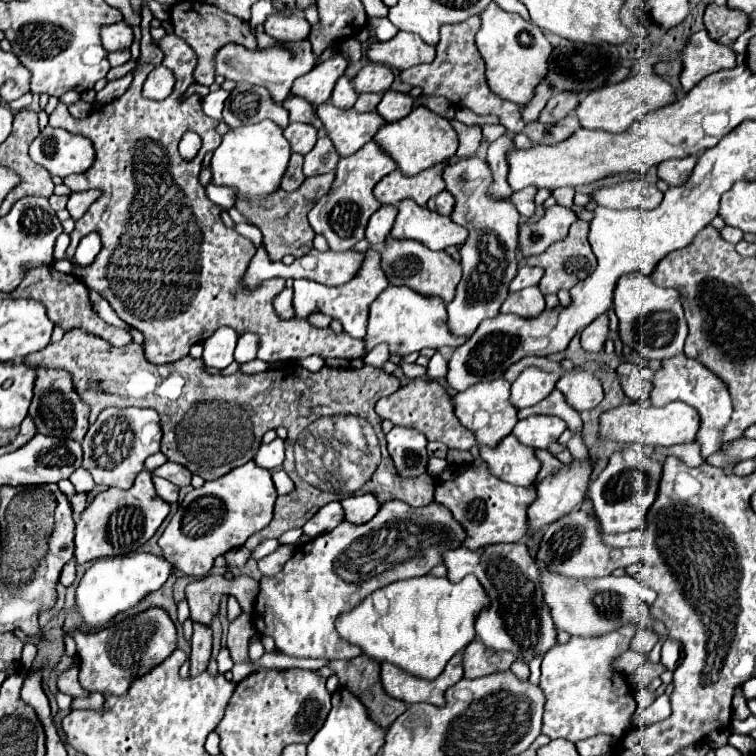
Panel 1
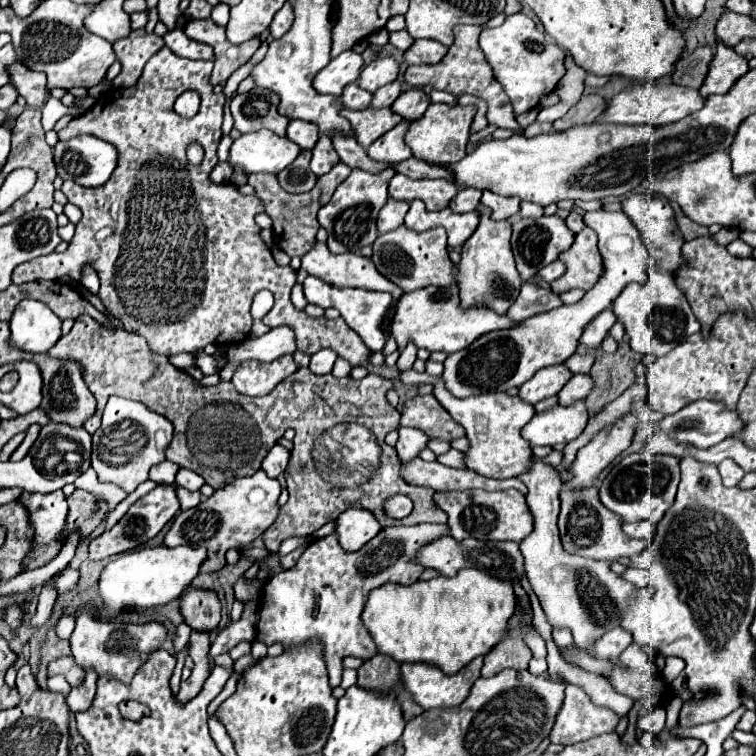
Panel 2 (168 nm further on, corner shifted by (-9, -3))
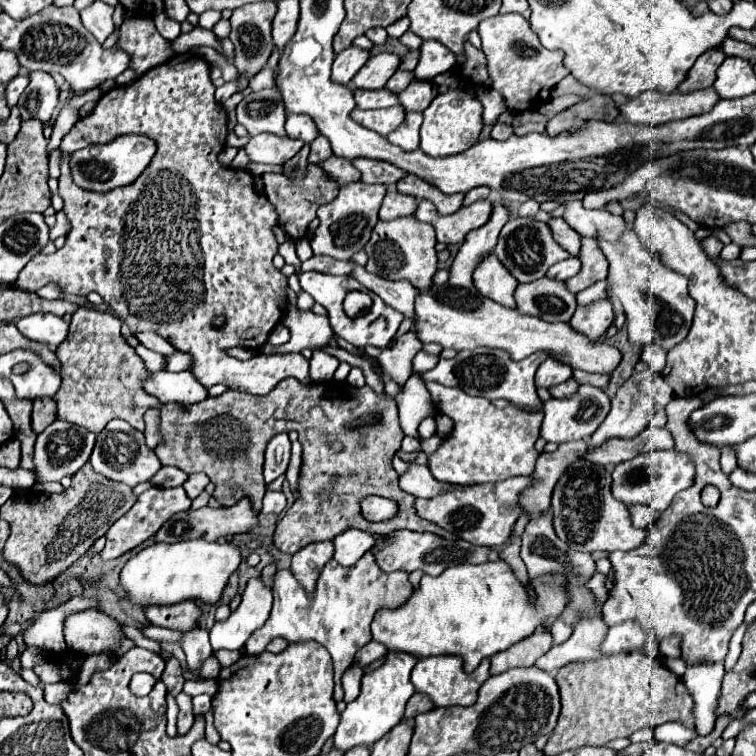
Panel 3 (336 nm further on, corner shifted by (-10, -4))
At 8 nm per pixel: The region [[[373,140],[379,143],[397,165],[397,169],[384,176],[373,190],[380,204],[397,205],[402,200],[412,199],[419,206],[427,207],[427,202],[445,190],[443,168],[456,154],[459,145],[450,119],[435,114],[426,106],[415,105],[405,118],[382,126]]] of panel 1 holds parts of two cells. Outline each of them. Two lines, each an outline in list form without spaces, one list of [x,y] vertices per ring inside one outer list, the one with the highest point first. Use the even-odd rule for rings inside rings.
[[[415,105],[410,114],[401,120],[386,123],[374,135],[373,140],[394,159],[397,169],[400,169],[406,176],[415,176],[431,166],[446,163],[456,154],[459,145],[451,120],[435,114],[422,105]]]
[[[445,163],[436,164],[415,176],[406,176],[400,169],[393,170],[376,184],[373,190],[374,196],[382,205],[397,205],[402,200],[412,199],[419,206],[427,207],[427,202],[445,190],[445,182],[442,179],[444,167]]]

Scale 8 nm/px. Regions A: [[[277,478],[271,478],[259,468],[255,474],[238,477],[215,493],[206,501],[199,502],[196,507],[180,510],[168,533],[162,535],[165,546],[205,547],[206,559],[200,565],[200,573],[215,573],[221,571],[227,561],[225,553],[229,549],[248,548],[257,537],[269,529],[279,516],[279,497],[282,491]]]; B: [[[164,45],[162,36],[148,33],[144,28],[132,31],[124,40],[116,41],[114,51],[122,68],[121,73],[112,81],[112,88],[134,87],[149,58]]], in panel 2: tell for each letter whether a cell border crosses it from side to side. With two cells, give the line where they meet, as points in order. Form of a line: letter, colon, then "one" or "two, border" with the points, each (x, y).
A: one
B: one

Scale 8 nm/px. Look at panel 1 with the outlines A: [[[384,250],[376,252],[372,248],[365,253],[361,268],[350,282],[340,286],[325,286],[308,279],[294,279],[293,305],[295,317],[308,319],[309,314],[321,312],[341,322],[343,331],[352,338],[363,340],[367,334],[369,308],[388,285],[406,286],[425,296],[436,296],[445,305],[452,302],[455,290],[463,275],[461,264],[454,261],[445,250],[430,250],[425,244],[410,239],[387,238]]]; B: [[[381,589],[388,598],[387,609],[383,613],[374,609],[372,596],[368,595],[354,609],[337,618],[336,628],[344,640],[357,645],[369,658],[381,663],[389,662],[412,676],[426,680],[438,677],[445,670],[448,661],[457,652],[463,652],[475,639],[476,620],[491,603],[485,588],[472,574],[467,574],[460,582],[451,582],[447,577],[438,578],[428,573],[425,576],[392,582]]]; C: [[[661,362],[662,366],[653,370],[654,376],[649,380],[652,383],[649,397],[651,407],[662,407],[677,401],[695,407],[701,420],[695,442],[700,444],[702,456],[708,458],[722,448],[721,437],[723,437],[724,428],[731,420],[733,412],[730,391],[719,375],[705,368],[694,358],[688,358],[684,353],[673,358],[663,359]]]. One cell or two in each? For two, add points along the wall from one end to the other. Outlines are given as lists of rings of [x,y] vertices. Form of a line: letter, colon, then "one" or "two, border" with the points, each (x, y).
A: two, border (379, 254), (379, 267), (389, 284)
B: one
C: one

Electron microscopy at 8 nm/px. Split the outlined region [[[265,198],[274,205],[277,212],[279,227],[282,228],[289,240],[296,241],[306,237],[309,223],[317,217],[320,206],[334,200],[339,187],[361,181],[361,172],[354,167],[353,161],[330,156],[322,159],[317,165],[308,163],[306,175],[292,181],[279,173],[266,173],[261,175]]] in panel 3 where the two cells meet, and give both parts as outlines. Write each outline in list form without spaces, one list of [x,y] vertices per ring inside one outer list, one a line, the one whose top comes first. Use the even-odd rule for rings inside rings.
[[[332,155],[322,159],[317,165],[329,178],[333,179],[335,184],[338,184],[338,187],[361,181],[361,172],[354,167],[353,161]]]
[[[308,163],[306,175],[292,181],[279,173],[266,173],[261,175],[265,198],[274,205],[277,212],[279,227],[282,228],[289,240],[296,241],[306,237],[309,223],[317,217],[320,206],[334,200],[339,192],[338,184],[329,178],[318,165]]]

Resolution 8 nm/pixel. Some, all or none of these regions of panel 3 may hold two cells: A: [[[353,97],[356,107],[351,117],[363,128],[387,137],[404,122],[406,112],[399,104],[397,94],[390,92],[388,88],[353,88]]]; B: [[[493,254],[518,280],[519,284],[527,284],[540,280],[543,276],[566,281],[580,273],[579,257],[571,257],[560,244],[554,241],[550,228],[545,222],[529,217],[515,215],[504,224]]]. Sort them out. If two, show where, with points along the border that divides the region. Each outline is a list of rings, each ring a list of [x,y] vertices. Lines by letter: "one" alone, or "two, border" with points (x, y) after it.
A: two, border (398, 104), (388, 107), (356, 107)
B: two, border (570, 257), (554, 263), (545, 272), (545, 275)

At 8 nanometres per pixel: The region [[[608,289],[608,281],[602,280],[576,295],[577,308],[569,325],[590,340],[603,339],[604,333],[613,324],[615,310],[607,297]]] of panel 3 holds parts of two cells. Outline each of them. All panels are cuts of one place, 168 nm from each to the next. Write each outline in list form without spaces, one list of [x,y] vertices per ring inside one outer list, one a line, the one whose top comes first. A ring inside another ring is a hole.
[[[607,280],[598,281],[576,295],[577,305],[588,305],[607,297],[609,284]]]
[[[609,297],[592,302],[592,304],[577,305],[576,311],[569,320],[569,325],[590,340],[603,339],[604,333],[613,324],[614,312]]]

